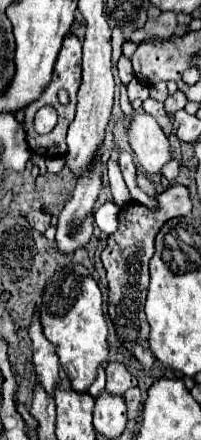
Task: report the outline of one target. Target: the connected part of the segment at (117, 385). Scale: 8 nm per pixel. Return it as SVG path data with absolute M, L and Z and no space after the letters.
M109 362L107 368L107 390L111 394L117 394L117 396L123 396L129 388L137 386L137 380L127 372L127 368L119 362Z

